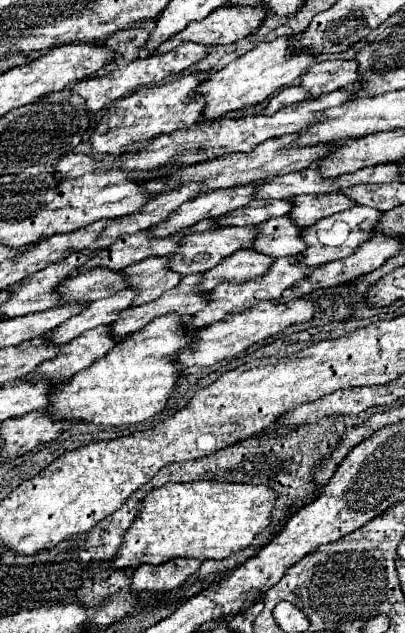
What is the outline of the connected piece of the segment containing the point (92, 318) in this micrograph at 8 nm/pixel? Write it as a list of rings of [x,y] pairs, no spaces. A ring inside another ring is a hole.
[[[126,287],[108,299],[92,301],[86,307],[86,313],[80,313],[78,317],[72,317],[70,321],[66,321],[66,325],[60,325],[58,329],[54,329],[54,341],[66,341],[68,343],[88,329],[114,323],[124,309],[132,307],[132,301],[136,295],[138,295],[138,289]]]

